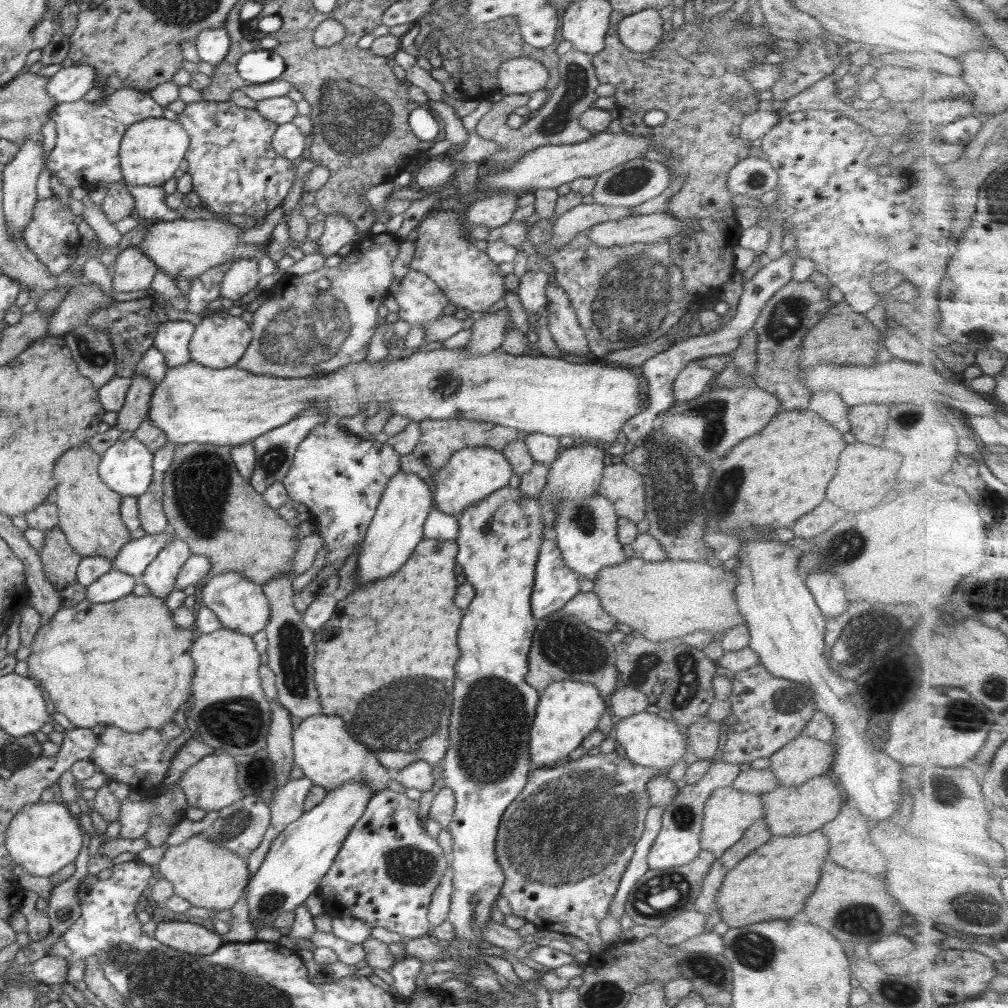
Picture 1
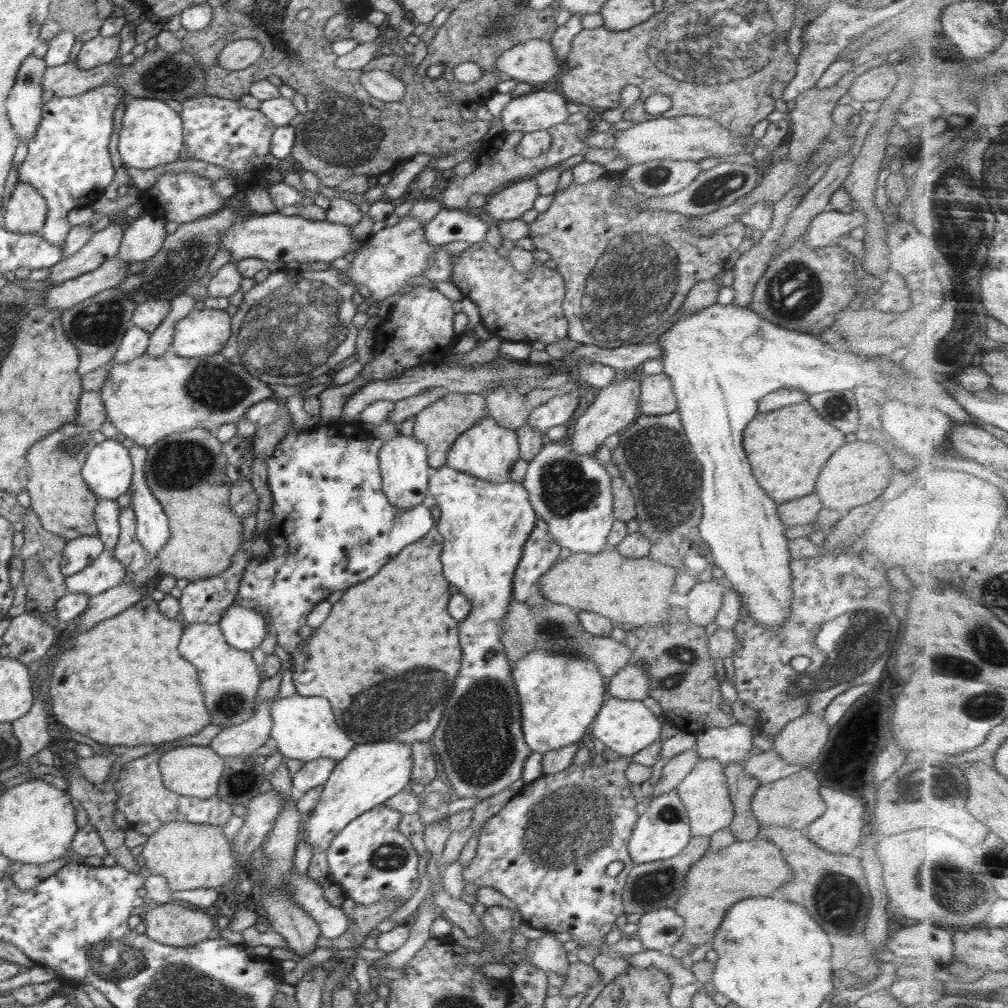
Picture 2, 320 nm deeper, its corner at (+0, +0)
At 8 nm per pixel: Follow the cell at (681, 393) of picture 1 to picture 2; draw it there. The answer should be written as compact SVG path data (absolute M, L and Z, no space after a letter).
M666 373L646 375L641 379L639 412L644 416L670 414L677 410L672 383Z

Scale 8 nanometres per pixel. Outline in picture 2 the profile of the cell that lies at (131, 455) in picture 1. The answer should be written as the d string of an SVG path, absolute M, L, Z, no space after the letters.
M115 438L96 443L81 472L88 489L98 499L107 500L127 494L134 474L128 449Z

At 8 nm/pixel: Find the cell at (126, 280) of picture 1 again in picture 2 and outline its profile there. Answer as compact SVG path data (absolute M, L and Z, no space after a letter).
M145 212L141 217L124 221L124 234L117 257L127 264L147 261L162 248L165 220Z

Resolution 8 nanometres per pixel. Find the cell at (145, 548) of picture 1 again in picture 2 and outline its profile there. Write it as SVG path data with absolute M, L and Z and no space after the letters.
M106 550L78 574L65 576L65 587L67 592L96 596L124 583L125 574L125 566L114 559L114 552Z

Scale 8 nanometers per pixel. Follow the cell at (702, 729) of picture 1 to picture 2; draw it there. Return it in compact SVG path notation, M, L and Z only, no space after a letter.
M690 749L667 761L662 778L653 786L653 796L667 794L673 788L676 789L700 759L697 751Z

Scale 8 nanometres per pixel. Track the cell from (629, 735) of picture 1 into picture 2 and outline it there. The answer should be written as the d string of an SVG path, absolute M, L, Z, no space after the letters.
M608 695L592 721L592 736L600 740L605 748L614 750L622 757L631 758L660 738L661 726L657 716L642 701L622 700Z

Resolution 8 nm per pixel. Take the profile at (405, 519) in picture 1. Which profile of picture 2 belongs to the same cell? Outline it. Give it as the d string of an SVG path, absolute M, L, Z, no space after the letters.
M397 435L383 442L378 453L381 473L381 490L388 502L398 510L406 512L420 506L428 496L428 478L431 466L427 461L427 448L416 437Z

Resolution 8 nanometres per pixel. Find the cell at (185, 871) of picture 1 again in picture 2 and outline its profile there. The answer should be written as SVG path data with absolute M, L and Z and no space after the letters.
M172 821L149 835L141 850L151 874L167 878L173 891L207 888L219 890L238 870L238 857L221 826Z

